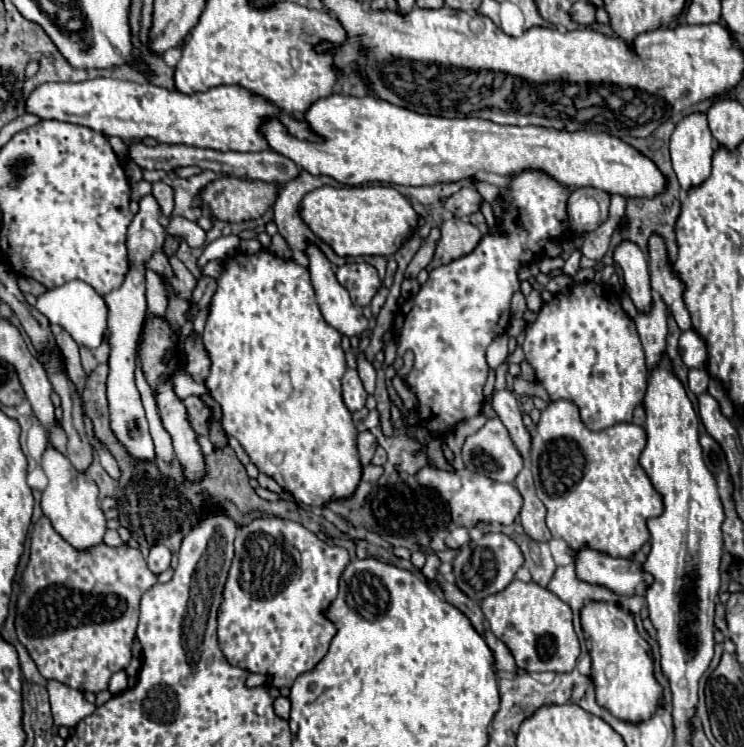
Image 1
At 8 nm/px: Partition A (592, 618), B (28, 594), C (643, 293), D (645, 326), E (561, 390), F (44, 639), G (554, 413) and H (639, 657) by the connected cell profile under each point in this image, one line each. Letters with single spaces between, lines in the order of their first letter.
A H
B F
C
D
E
G

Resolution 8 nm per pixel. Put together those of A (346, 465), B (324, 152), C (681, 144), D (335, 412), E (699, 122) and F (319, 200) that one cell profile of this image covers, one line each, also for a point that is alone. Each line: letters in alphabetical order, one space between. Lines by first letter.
A D
B
C E
F

